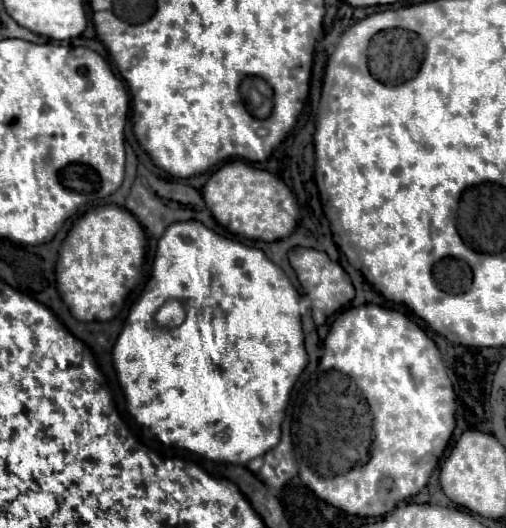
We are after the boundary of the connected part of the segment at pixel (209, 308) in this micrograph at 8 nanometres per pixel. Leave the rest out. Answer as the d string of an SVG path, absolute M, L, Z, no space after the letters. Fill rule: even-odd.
M187 220L187 222L173 222L165 228L163 236L157 242L157 252L155 260L151 266L151 278L147 280L139 300L133 304L129 316L127 316L123 332L119 334L115 346L113 346L113 362L117 370L117 378L121 382L121 388L127 398L127 410L129 414L145 428L151 430L155 438L159 438L167 446L179 446L185 450L191 450L195 454L201 454L209 460L215 462L231 462L231 464L247 464L249 460L263 456L267 450L277 446L279 436L281 436L281 422L283 422L283 412L289 402L289 392L307 366L307 352L303 346L303 332L301 332L301 310L299 310L300 294L293 288L289 278L285 278L283 270L275 266L263 250L245 246L241 242L229 240L213 230L209 230L205 224L199 220ZM167 300L179 300L185 310L187 310L187 322L173 330L163 330L157 328L155 324L155 312L159 310L161 304Z

